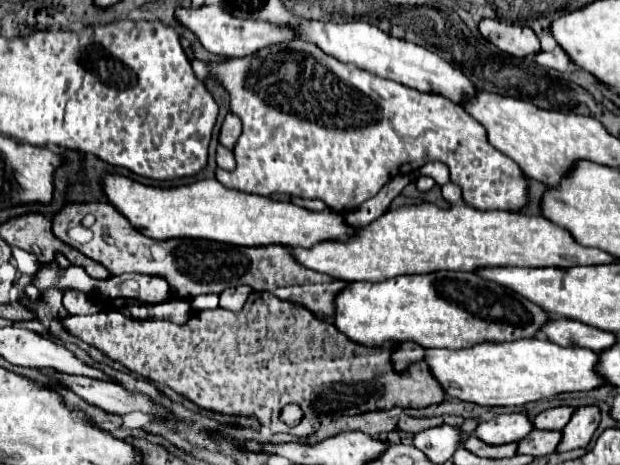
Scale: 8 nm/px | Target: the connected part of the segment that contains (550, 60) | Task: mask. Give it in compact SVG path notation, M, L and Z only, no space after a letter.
M557 46L553 52L537 52L533 56L533 60L545 68L553 68L553 70L559 70L559 72L565 72L567 64L571 62L569 56Z

